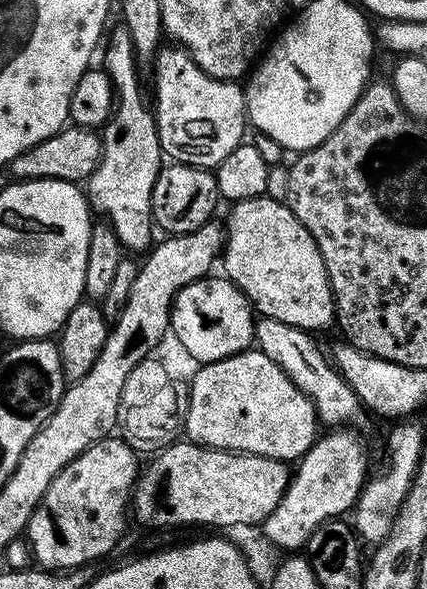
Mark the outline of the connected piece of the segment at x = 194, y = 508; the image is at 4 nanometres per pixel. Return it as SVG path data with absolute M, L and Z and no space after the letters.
M181 439L162 448L148 466L140 472L129 500L133 519L147 527L218 527L234 524L263 524L277 509L281 497L290 483L291 469L284 461L260 455L233 451L213 450Z

